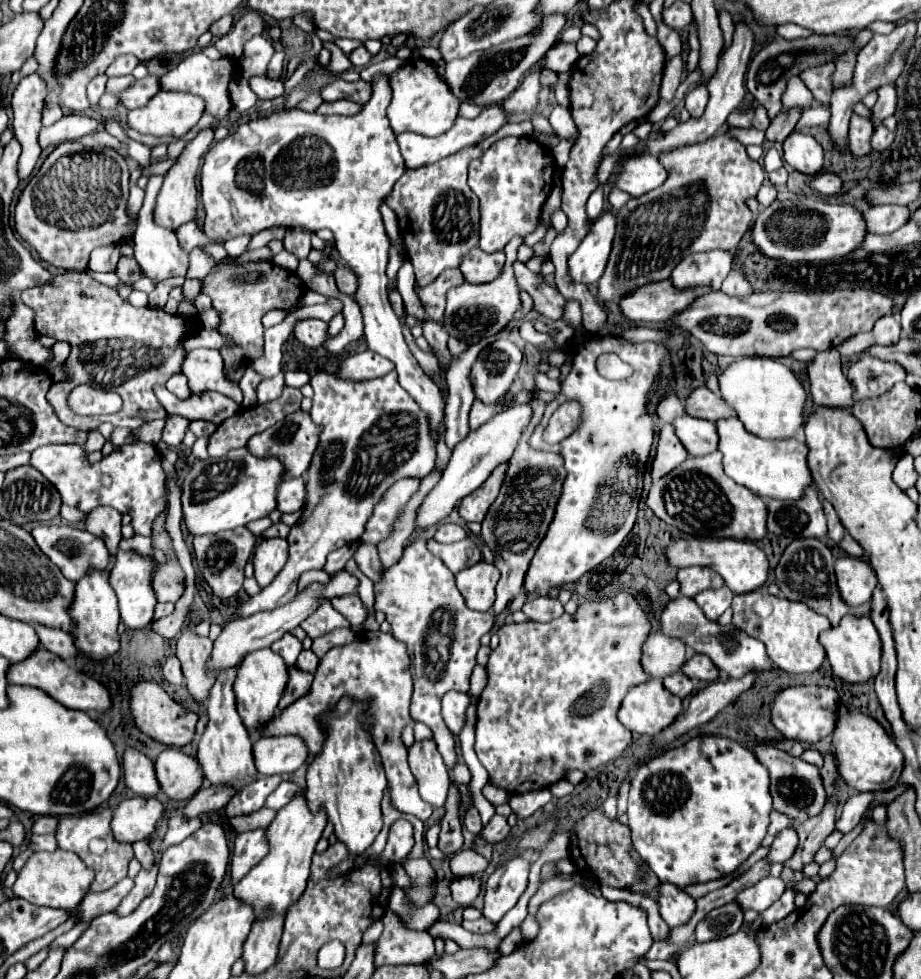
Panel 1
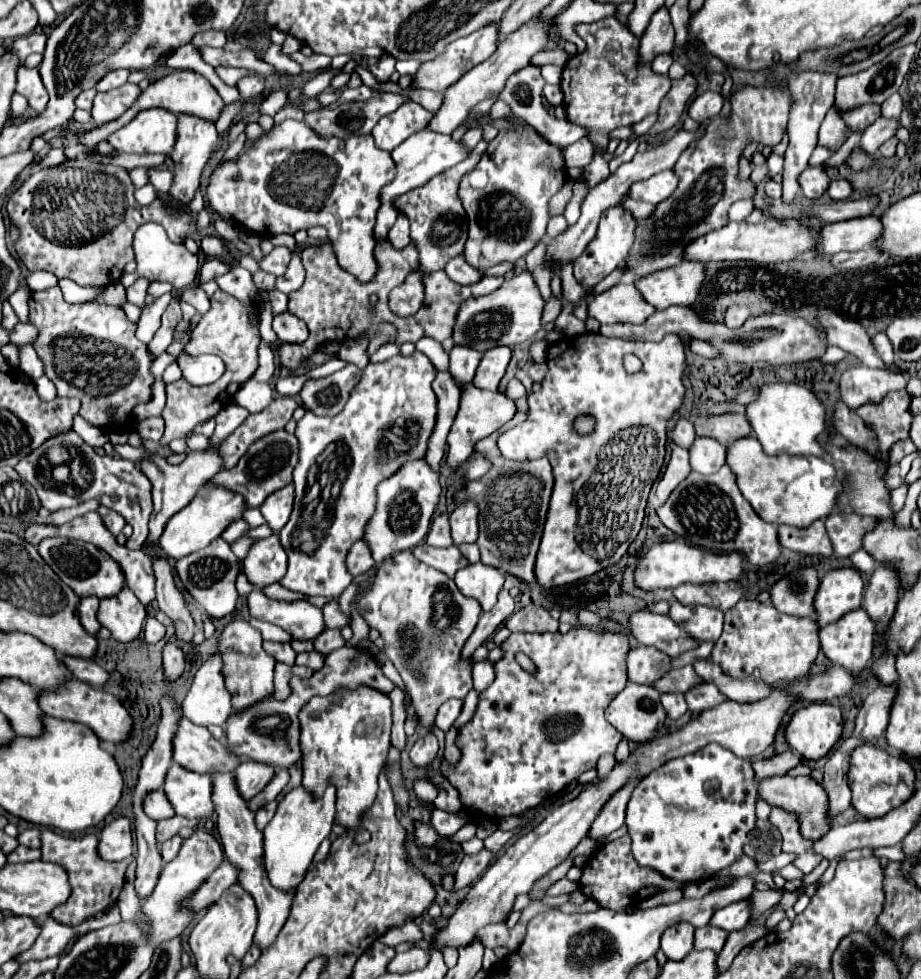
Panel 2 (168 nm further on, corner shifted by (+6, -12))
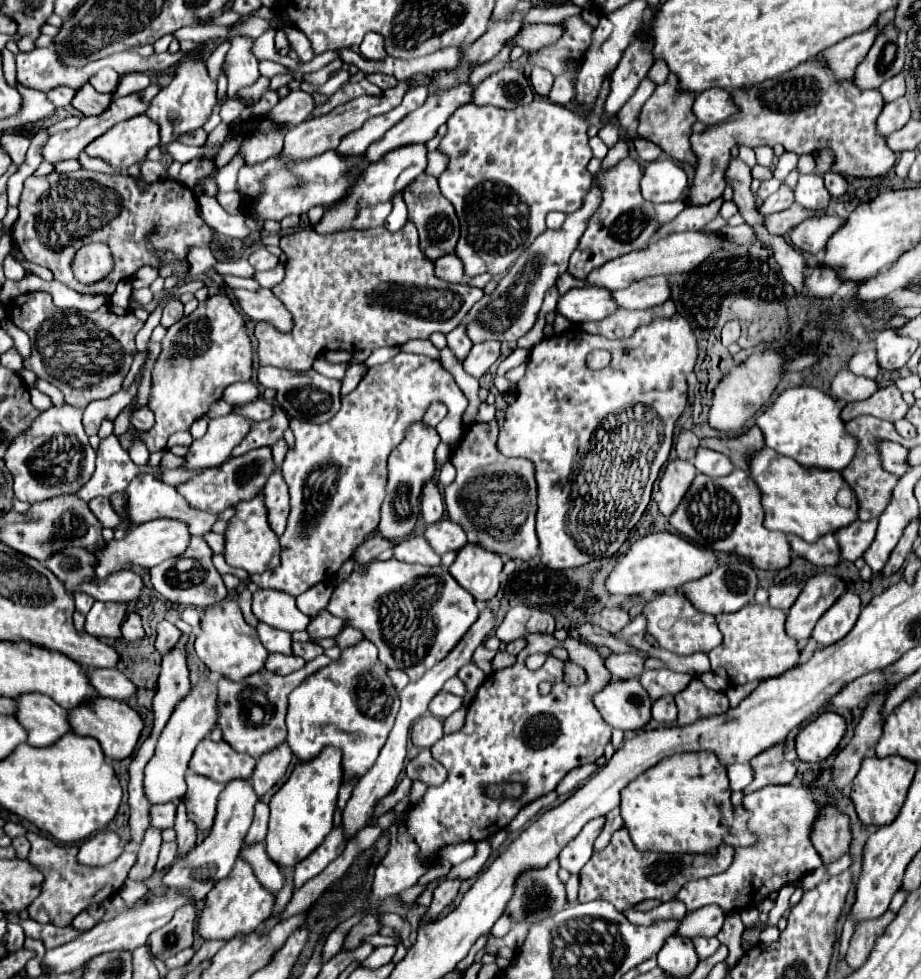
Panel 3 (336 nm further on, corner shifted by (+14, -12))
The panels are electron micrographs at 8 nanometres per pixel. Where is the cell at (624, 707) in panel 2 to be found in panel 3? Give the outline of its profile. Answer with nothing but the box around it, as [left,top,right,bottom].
[594,679,650,731]

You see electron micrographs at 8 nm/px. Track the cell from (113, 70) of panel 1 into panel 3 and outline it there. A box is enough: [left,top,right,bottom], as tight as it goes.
[90,69,120,93]

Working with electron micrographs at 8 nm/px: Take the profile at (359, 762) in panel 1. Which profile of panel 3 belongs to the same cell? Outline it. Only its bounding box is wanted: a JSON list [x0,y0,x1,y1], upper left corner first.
[288,639,398,783]

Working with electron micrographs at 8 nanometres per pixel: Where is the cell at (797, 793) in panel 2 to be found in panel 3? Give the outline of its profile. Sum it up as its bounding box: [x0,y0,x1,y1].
[810,807,850,863]

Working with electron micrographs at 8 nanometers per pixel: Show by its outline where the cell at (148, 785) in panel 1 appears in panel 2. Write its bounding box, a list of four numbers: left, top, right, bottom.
[146,789,174,821]

